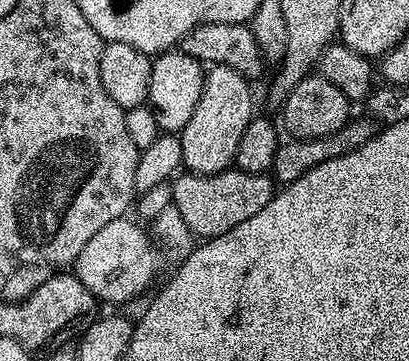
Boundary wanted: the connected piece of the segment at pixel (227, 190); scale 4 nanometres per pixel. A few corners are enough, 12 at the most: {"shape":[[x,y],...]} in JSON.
{"shape":[[181,173],[173,205],[187,229],[218,239],[275,194],[268,174]]}

